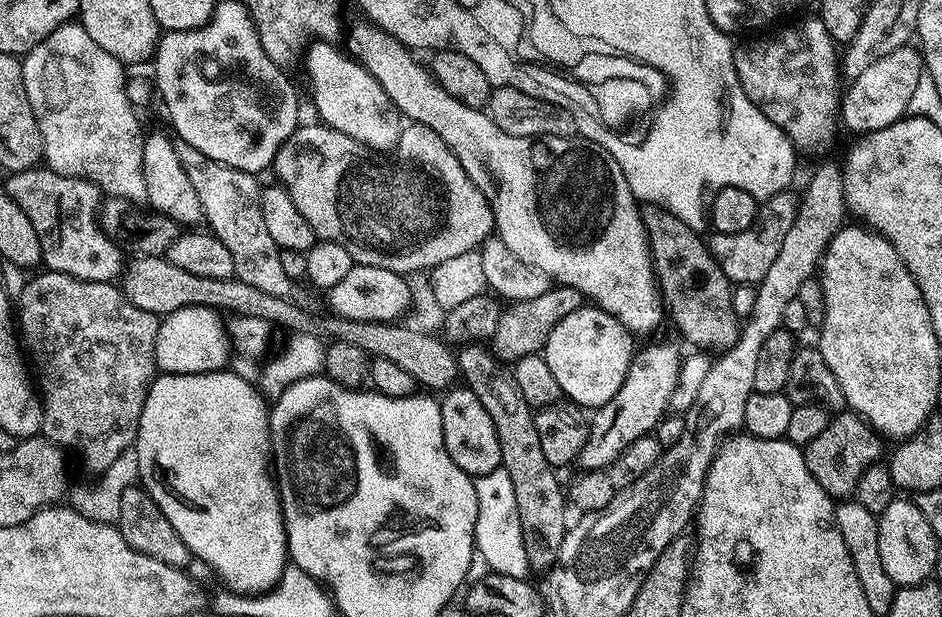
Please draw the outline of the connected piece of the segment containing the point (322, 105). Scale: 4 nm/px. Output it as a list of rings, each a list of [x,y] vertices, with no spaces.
[[[332,42],[309,43],[306,48],[308,57],[304,64],[308,67],[308,84],[312,87],[312,104],[321,121],[328,127],[346,134],[373,150],[391,150],[400,140],[402,117],[390,102],[386,90],[364,69],[362,64],[353,60],[347,51],[335,48]]]

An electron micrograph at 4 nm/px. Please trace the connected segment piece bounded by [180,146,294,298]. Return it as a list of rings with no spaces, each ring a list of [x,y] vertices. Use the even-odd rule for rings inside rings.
[[[187,146],[180,148],[180,159],[185,163],[186,174],[190,174],[194,191],[198,193],[198,202],[202,202],[207,227],[234,258],[237,280],[249,283],[263,293],[291,297],[294,281],[282,270],[280,249],[276,247],[274,238],[270,238],[266,221],[262,219],[262,184],[256,181],[259,179],[253,173],[234,170],[222,162],[208,160],[198,150]]]

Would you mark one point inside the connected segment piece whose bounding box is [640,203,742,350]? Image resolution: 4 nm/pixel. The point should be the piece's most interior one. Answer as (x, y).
(694, 289)

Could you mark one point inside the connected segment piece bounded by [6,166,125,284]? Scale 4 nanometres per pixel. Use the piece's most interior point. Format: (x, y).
(65, 210)

